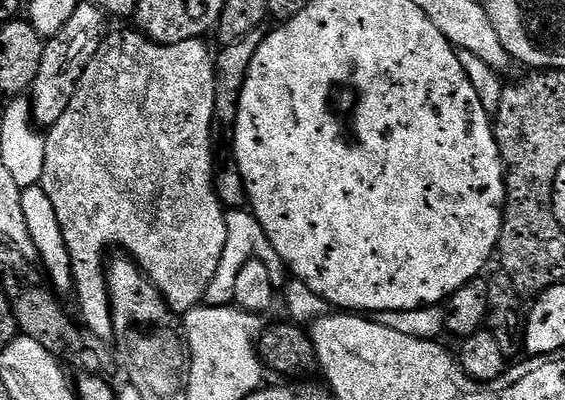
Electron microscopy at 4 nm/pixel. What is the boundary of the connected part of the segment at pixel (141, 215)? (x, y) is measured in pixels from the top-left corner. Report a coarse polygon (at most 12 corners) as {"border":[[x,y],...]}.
{"border":[[102,38],[45,134],[81,324],[175,314],[228,243],[205,40]]}

